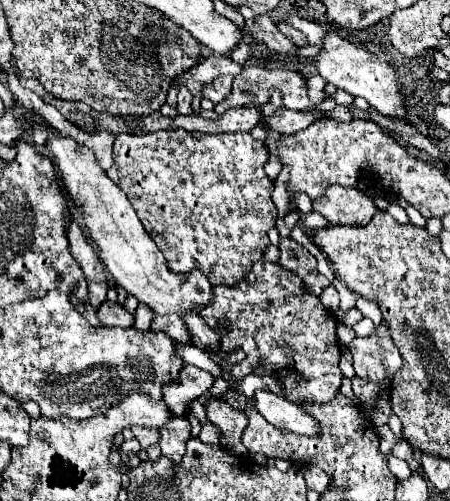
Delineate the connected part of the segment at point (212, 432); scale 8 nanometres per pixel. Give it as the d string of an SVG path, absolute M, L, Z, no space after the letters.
M208 421L208 423L204 423L204 425L202 425L202 431L200 431L198 439L200 439L202 443L218 445L218 443L220 443L220 429Z

